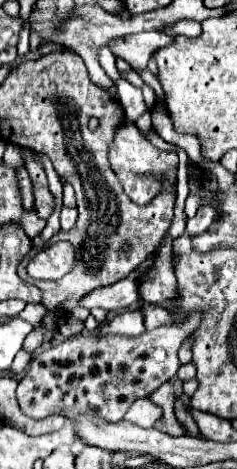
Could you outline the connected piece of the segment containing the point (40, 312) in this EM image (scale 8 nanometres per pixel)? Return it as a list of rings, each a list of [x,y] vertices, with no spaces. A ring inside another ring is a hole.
[[[27,303],[24,310],[16,316],[30,322],[35,327],[41,322],[45,314],[46,308],[42,304]]]

